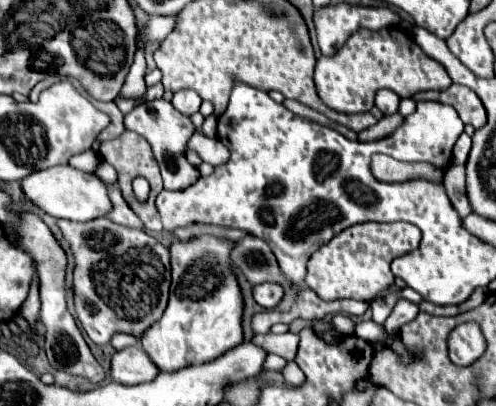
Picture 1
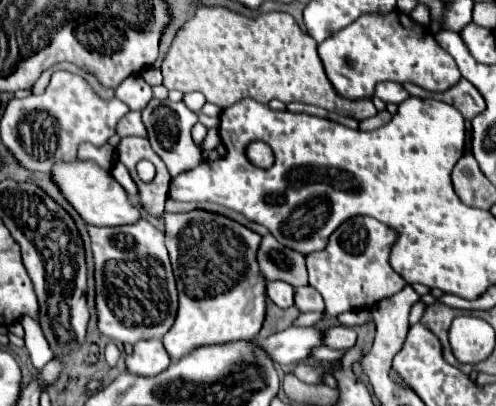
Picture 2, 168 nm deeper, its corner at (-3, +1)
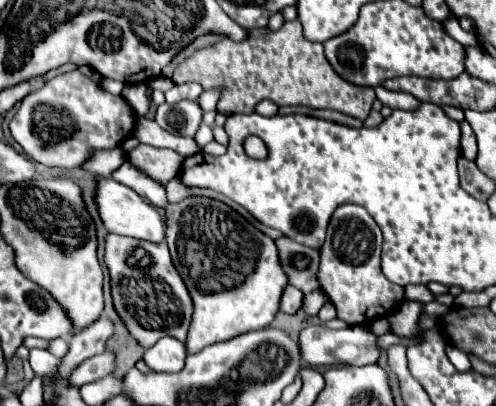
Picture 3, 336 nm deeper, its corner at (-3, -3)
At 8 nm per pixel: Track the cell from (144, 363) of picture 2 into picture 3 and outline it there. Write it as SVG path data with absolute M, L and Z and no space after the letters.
M164 336L152 348L146 350L144 362L154 372L180 372L184 368L186 356L188 352L184 348L184 342Z

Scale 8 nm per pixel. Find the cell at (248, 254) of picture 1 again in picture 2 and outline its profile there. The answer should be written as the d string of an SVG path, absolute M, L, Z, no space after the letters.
M272 234L262 238L256 258L266 280L282 280L294 288L308 284L304 256L282 246Z

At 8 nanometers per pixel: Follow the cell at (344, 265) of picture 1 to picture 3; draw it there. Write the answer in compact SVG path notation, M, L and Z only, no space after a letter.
M342 204L332 214L328 224L326 242L322 244L320 260L320 288L338 310L338 318L350 326L372 324L374 320L390 314L394 306L404 300L404 288L386 280L380 270L382 232L374 218L358 204Z

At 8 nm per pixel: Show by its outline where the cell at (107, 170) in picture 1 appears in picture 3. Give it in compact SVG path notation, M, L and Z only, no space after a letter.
M126 160L112 178L132 188L150 204L166 210L166 244L194 300L194 318L186 340L190 354L210 344L270 326L280 308L280 296L288 286L288 276L284 276L280 268L278 248L272 238L214 198L188 196L182 202L170 204L166 200L166 188L150 176L144 176L130 160Z

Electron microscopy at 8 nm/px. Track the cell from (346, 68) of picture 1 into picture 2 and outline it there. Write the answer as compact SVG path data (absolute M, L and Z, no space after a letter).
M404 12L360 16L354 24L318 44L318 54L336 94L346 100L372 98L376 84L388 80L398 84L412 82L432 92L448 90L460 80L460 72L452 56L436 44L428 28L422 28Z

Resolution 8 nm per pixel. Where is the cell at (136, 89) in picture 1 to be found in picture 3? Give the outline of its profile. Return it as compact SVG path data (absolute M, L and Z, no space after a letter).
M126 84L126 88L122 90L122 96L128 100L128 104L134 108L138 116L144 116L148 112L146 84Z

